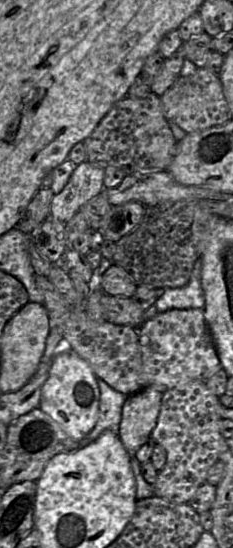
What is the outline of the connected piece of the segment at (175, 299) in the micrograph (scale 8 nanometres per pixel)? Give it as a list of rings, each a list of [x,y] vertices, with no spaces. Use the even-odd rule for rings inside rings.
[[[202,261],[195,262],[190,281],[183,287],[166,288],[155,306],[159,313],[170,309],[204,309],[205,295],[201,283]]]

